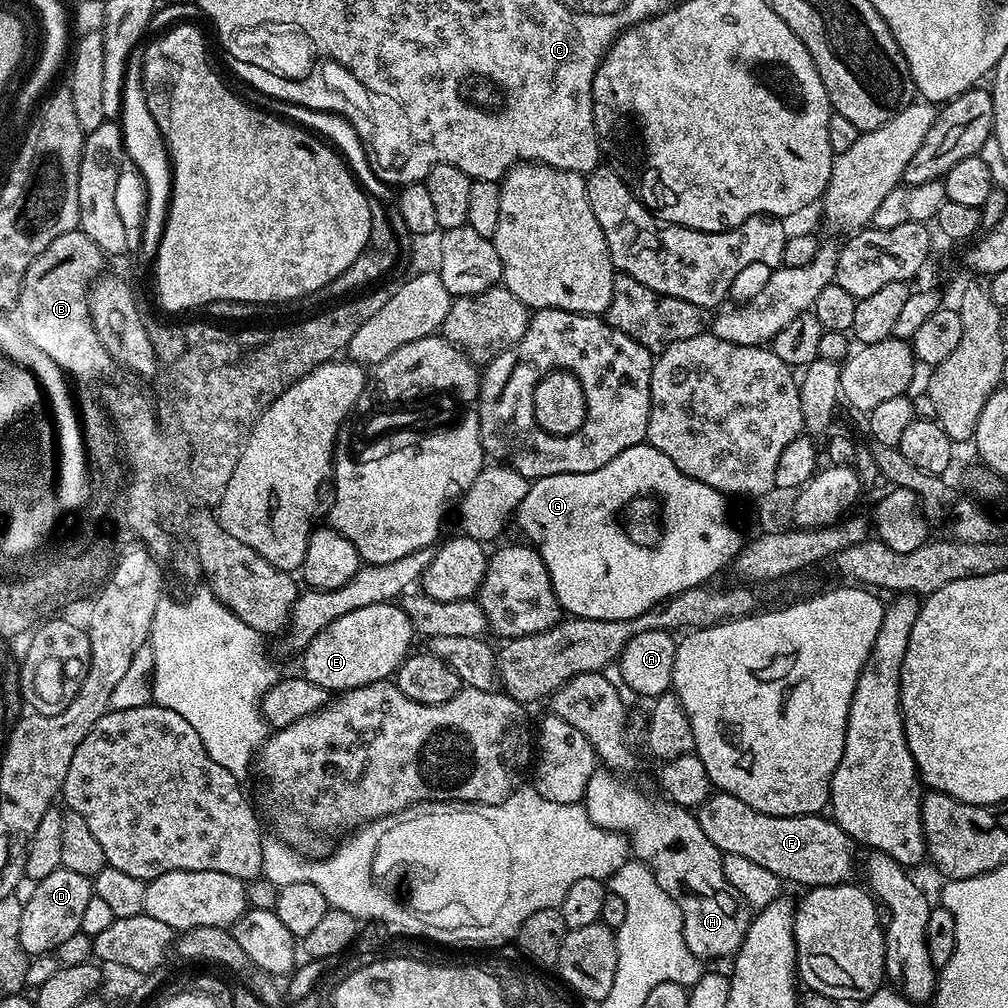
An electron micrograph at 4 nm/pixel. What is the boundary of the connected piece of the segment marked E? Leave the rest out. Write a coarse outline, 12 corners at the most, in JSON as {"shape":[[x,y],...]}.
{"shape":[[399,603],[362,606],[302,650],[329,694],[395,677],[413,651]]}

